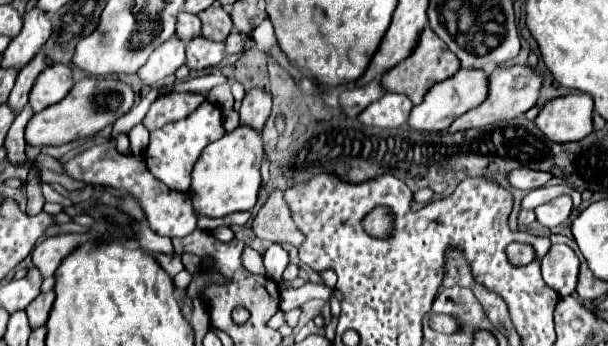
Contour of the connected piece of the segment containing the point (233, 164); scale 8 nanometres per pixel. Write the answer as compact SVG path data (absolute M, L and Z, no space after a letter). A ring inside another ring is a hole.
M238 126L226 132L218 142L212 142L202 150L192 170L192 204L196 214L220 218L238 210L252 210L260 190L260 166L266 158L262 132L252 126Z

